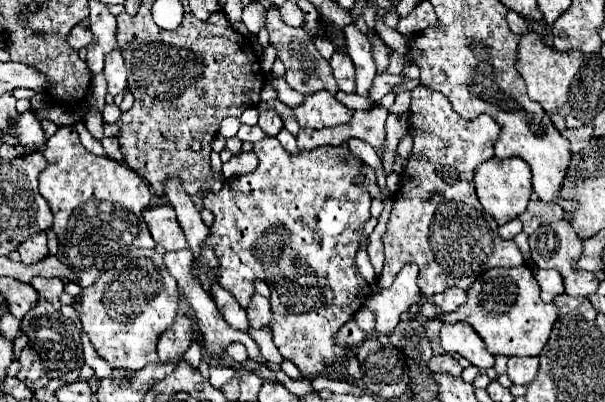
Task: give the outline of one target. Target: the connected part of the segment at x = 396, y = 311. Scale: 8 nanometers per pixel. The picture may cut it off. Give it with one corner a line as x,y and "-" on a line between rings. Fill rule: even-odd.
406,264
394,278
394,284
382,294
372,294
366,300
366,308
376,312
376,332
390,334
400,316
412,306
422,302
422,292
416,284
418,268
416,264

